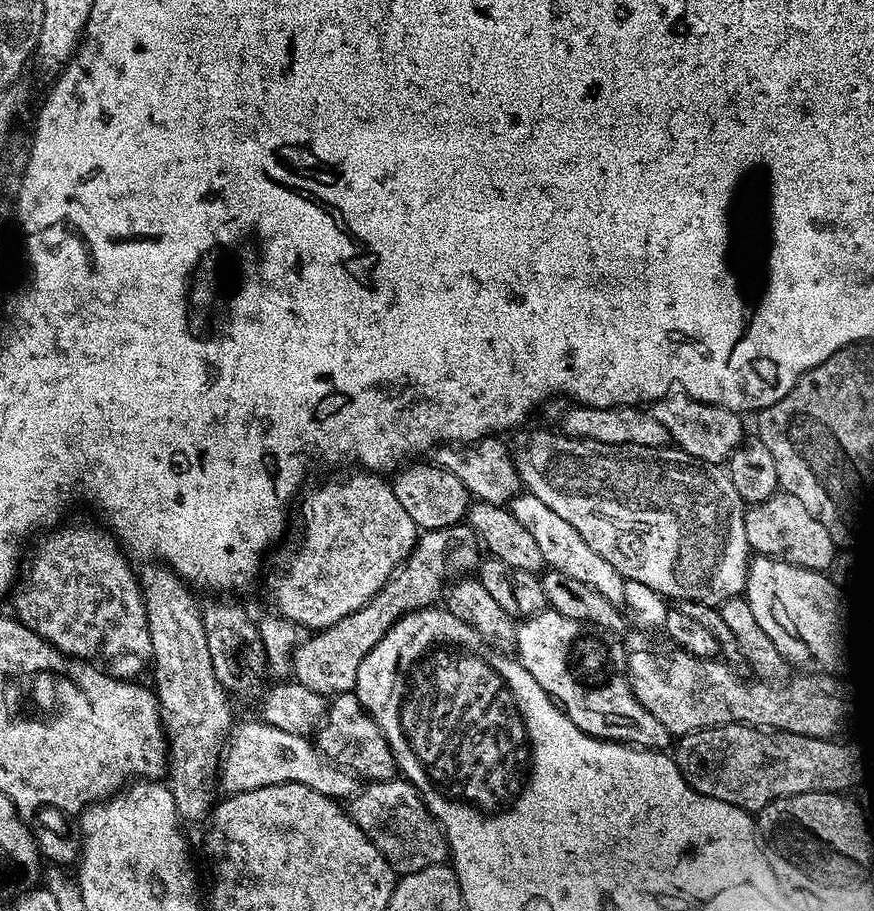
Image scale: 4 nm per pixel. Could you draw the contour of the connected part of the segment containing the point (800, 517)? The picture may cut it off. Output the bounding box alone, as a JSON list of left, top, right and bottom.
[742,491,834,570]

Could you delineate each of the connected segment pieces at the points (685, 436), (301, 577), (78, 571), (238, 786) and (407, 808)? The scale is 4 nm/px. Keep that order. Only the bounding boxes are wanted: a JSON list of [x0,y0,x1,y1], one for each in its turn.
[[650,394,746,465],[268,470,418,630],[11,524,152,680],[218,719,357,798],[350,778,449,874]]

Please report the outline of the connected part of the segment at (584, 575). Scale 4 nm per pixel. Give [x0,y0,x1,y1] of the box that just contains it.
[510,490,622,598]

